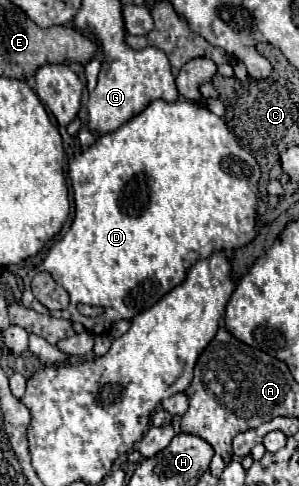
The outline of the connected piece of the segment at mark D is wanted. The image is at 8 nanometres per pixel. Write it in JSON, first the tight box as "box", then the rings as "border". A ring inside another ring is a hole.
{"box":[22,101,260,335],"border":[[[152,101],[118,131],[98,137],[94,145],[70,163],[68,175],[72,179],[76,205],[74,223],[60,241],[54,241],[46,259],[24,279],[22,305],[68,321],[80,321],[94,335],[108,333],[116,321],[132,319],[150,309],[184,281],[196,261],[208,259],[214,251],[244,247],[256,235],[260,167],[256,159],[238,145],[226,123],[194,101]],[[41,271],[50,271],[54,281],[68,291],[70,305],[64,311],[48,311],[32,295],[30,282]],[[78,303],[102,305],[102,323],[92,317],[82,317],[76,309]]]}

